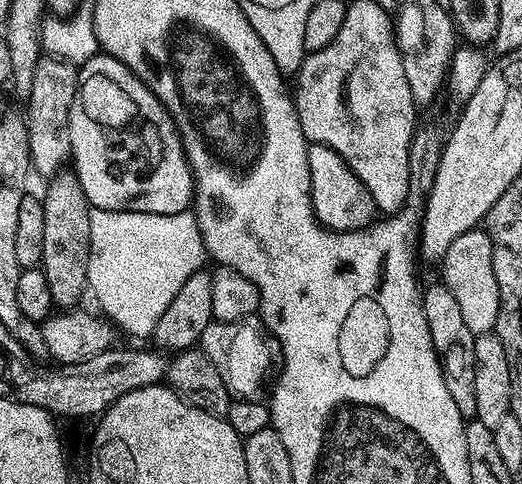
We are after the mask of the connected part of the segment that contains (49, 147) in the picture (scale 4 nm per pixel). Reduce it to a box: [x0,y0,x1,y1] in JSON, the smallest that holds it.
[25,57,79,179]

